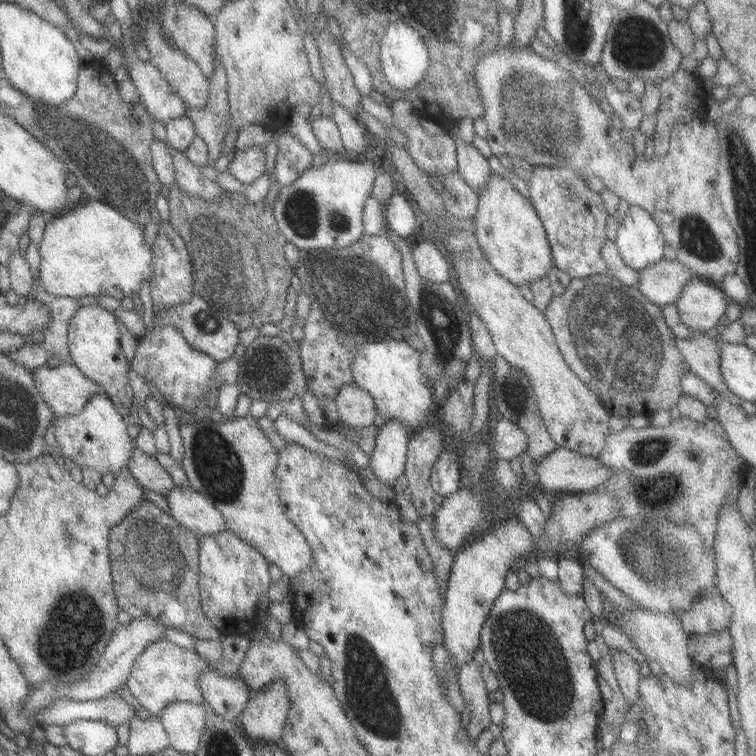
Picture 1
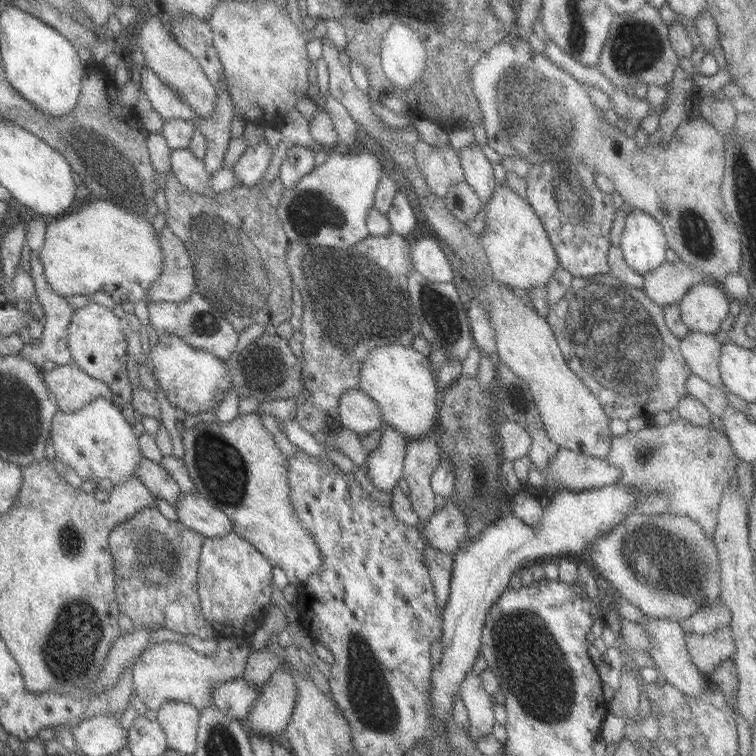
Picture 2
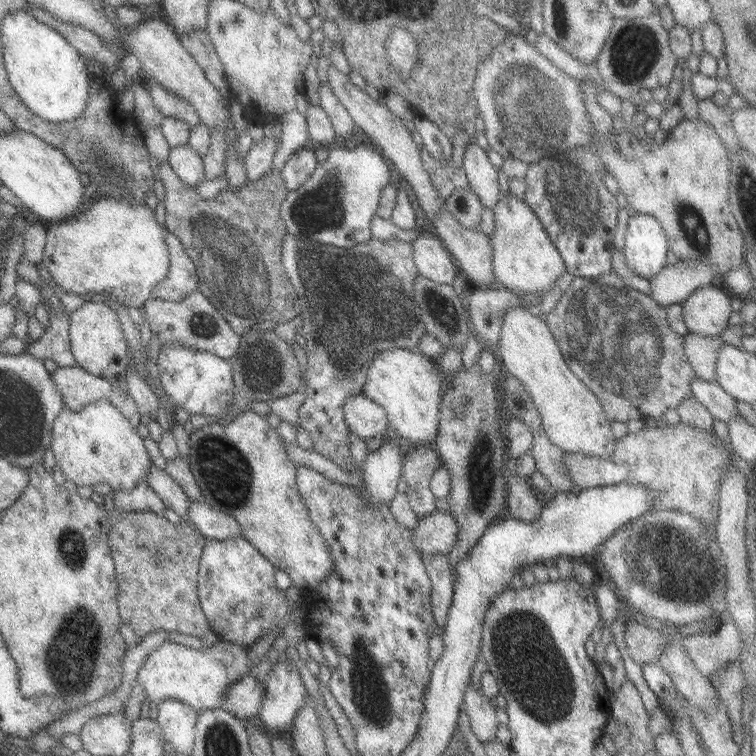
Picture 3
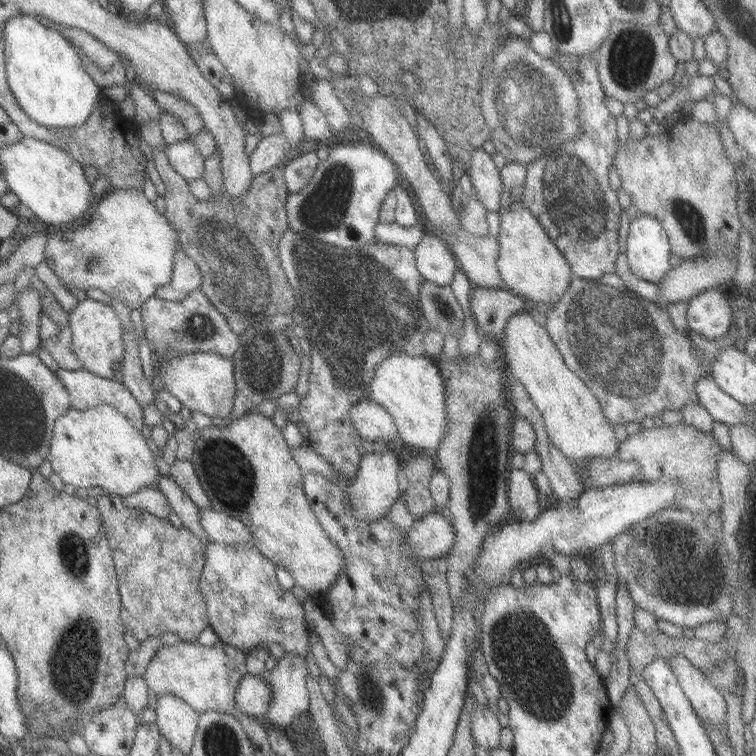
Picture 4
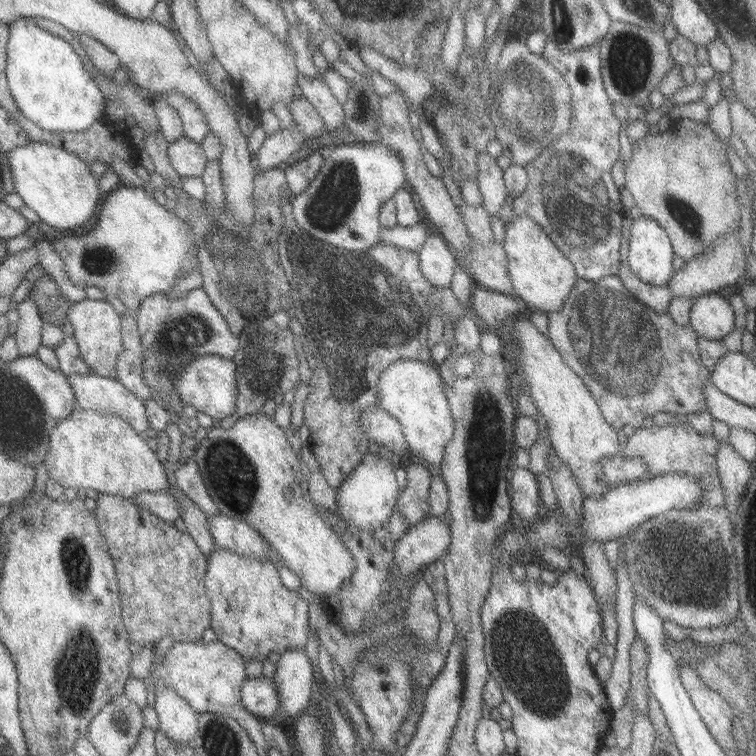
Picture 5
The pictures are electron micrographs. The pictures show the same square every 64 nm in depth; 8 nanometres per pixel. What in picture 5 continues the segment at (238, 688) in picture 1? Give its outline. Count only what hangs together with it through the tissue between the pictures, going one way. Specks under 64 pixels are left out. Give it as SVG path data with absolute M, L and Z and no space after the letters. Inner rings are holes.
M247 678L241 686L241 704L261 720L271 720L279 712L281 700L275 682L269 678Z

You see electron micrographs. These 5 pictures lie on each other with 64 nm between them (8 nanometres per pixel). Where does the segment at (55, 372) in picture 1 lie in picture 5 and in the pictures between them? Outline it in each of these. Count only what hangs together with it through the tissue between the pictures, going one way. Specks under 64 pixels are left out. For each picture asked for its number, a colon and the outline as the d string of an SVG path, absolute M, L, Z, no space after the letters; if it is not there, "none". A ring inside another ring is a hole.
2: M75 364L55 366L51 372L41 372L41 382L47 386L49 396L53 396L57 414L79 412L95 398L103 398L109 404L115 400L115 396L109 392L109 386L89 378Z
3: M57 368L53 374L49 374L49 378L57 386L57 392L67 412L79 412L87 404L105 400L135 428L139 426L141 414L135 410L133 400L127 394L121 396L119 388L105 382L103 378L85 374L85 370L81 368Z
4: M57 370L55 376L65 386L71 410L99 408L99 406L107 404L117 414L127 418L141 432L143 408L135 402L135 398L127 392L127 388L123 384L109 382L105 378L97 378L83 370L77 370L77 372Z
5: M69 376L65 378L67 384L71 386L71 394L75 400L75 406L83 412L95 412L99 416L115 416L125 420L137 434L145 434L145 430L149 428L147 424L147 416L145 416L145 402L141 402L139 398L135 398L123 384L119 384L117 380L109 380L109 378L99 378L99 376Z

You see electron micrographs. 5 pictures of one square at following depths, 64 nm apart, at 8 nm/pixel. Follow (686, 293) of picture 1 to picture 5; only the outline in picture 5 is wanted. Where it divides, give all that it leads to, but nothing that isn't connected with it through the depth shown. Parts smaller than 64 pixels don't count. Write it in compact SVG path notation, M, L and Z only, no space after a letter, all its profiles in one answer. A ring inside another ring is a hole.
M703 294L693 298L689 326L697 338L723 342L733 330L733 310L719 294Z

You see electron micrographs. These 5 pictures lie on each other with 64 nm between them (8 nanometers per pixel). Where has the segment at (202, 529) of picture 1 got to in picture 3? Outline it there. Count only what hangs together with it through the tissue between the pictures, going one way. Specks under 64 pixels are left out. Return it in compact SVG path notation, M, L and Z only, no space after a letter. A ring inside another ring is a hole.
M191 500L187 514L187 524L205 536L205 540L229 540L243 536L237 520L233 520L229 514L223 514L221 510L211 508L207 502Z

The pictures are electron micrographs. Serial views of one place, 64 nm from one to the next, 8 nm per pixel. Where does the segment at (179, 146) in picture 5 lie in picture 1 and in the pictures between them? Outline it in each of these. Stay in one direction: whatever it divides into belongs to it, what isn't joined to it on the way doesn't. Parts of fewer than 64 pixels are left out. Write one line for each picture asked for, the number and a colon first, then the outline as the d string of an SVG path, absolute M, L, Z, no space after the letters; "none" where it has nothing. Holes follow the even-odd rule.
1: M185 152L173 154L173 176L175 176L175 186L181 188L187 194L193 194L197 198L219 198L221 194L227 194L221 190L215 182L203 178L201 166L193 164Z
2: M171 150L169 156L171 174L177 178L181 186L201 196L209 196L209 174L205 170L203 160L195 158L189 150Z
3: M189 146L169 148L169 154L167 154L165 162L193 190L197 188L199 182L205 180L205 174L203 174L203 156L197 154L195 150L191 150Z
4: M189 140L177 142L175 146L167 146L165 154L167 154L169 166L173 166L173 170L187 182L203 178L205 158L199 154L199 150Z

